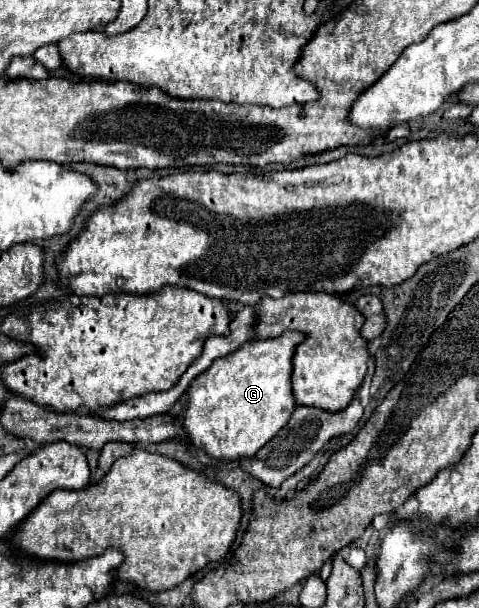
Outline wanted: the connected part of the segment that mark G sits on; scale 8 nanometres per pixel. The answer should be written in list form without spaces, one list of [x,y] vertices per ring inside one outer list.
[[[288,331],[274,339],[246,341],[238,351],[216,359],[204,373],[194,377],[188,387],[188,409],[182,417],[182,425],[188,433],[190,445],[214,459],[238,461],[242,457],[254,457],[260,447],[264,447],[290,419],[296,409],[292,395],[292,357],[298,343],[302,343],[304,333]]]

